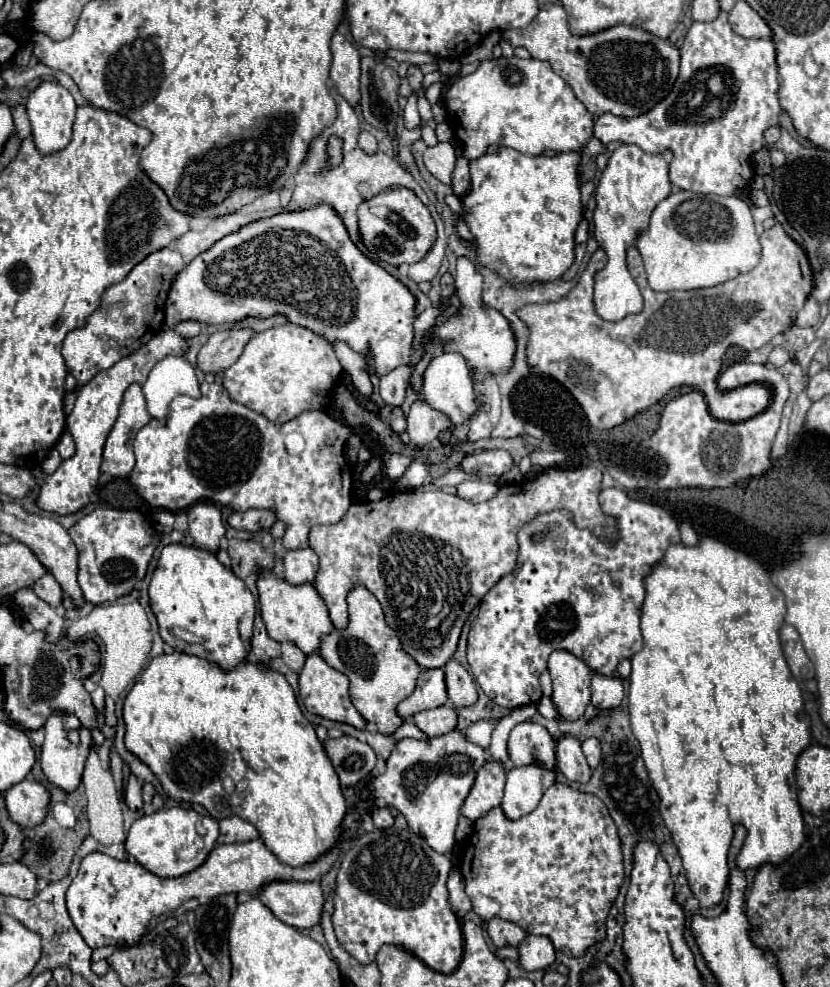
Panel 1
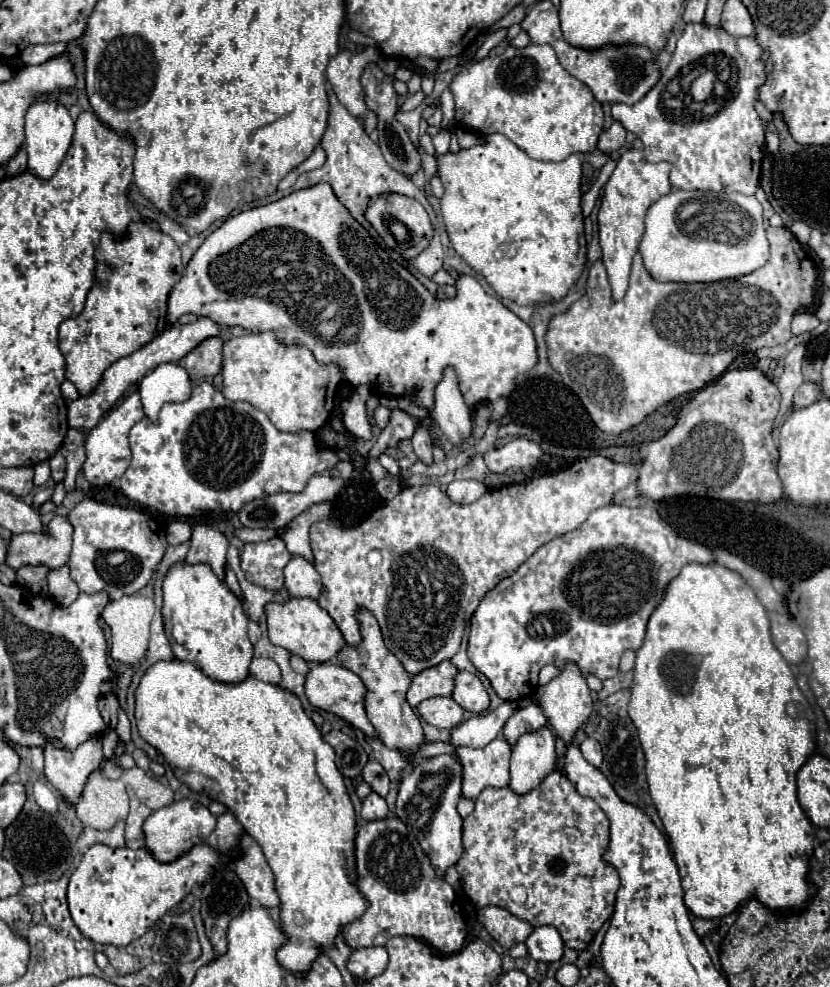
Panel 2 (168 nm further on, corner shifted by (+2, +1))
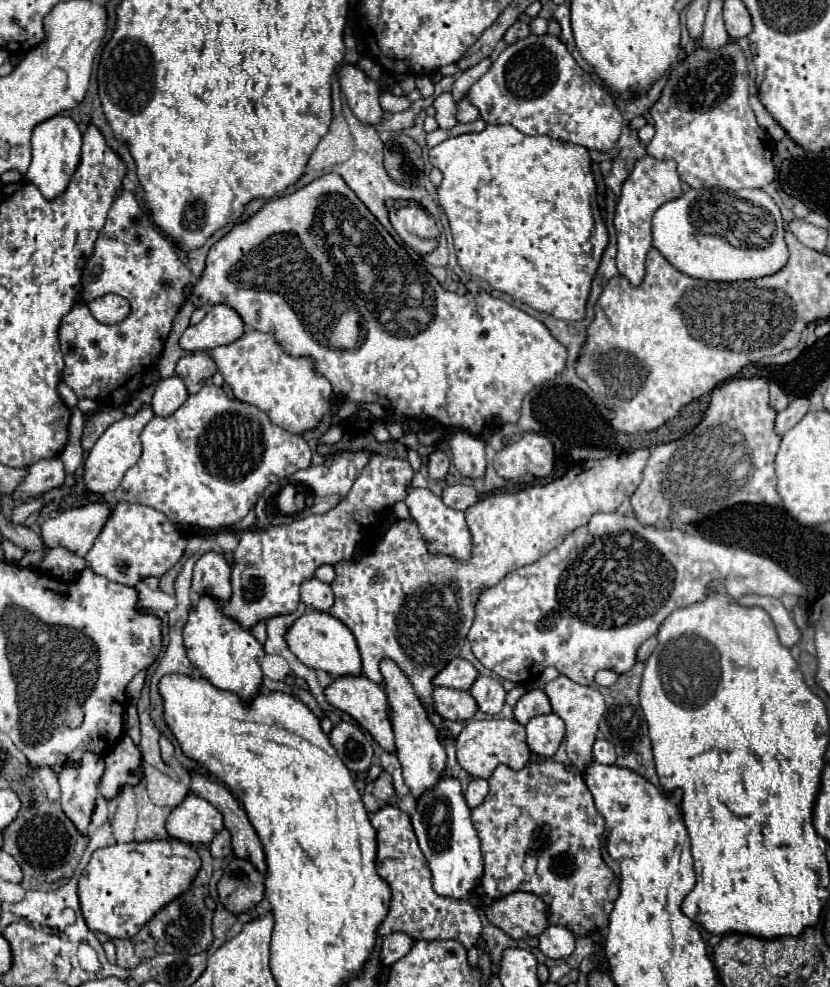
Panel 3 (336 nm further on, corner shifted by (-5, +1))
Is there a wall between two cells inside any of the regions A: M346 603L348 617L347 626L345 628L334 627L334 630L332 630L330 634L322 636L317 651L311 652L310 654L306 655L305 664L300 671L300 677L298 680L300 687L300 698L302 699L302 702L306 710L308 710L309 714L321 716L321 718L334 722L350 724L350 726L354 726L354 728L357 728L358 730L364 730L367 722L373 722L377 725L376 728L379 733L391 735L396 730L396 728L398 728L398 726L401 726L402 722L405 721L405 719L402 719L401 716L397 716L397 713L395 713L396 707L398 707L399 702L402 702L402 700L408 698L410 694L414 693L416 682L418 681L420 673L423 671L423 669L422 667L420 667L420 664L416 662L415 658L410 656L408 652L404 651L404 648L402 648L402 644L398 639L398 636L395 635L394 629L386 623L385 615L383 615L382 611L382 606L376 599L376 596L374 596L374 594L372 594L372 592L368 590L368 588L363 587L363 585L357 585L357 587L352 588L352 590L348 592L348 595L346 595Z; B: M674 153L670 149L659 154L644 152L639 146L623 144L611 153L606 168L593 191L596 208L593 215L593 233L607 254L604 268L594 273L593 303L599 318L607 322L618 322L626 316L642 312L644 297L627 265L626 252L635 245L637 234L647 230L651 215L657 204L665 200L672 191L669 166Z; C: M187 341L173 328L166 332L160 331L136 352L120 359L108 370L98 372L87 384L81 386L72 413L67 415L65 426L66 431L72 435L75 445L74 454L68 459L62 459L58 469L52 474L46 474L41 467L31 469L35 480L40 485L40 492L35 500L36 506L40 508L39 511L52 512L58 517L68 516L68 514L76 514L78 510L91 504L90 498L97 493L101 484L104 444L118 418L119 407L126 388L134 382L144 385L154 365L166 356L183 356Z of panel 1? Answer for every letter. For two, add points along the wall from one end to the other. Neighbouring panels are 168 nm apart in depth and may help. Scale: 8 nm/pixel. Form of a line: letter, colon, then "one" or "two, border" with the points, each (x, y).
A: two, border (317, 651), (329, 665), (347, 677), (349, 699), (367, 721)
B: one
C: one

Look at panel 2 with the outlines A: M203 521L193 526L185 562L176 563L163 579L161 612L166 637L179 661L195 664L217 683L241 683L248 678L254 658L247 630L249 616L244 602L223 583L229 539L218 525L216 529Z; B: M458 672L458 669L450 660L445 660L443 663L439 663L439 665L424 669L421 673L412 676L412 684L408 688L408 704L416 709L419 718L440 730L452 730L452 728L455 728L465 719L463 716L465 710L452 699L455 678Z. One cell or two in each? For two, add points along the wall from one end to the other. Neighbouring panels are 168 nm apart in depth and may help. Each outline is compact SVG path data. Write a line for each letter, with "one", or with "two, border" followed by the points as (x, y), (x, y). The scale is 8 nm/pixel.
A: two, border (185, 563), (207, 564), (222, 582)
B: two, border (451, 696), (424, 698), (416, 708)

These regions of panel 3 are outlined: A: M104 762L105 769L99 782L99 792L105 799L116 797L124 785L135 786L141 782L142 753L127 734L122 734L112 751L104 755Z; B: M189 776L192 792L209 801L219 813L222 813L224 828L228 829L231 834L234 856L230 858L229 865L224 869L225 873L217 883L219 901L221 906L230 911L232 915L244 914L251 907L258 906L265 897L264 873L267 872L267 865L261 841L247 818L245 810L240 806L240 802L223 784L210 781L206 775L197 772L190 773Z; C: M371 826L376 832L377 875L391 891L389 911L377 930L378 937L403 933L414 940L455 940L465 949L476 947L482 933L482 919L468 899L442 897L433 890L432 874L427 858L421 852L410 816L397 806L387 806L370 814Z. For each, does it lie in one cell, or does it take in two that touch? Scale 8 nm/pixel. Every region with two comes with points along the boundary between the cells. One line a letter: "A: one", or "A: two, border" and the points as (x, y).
A: one
B: two, border (233, 857), (247, 859), (263, 874)
C: one

